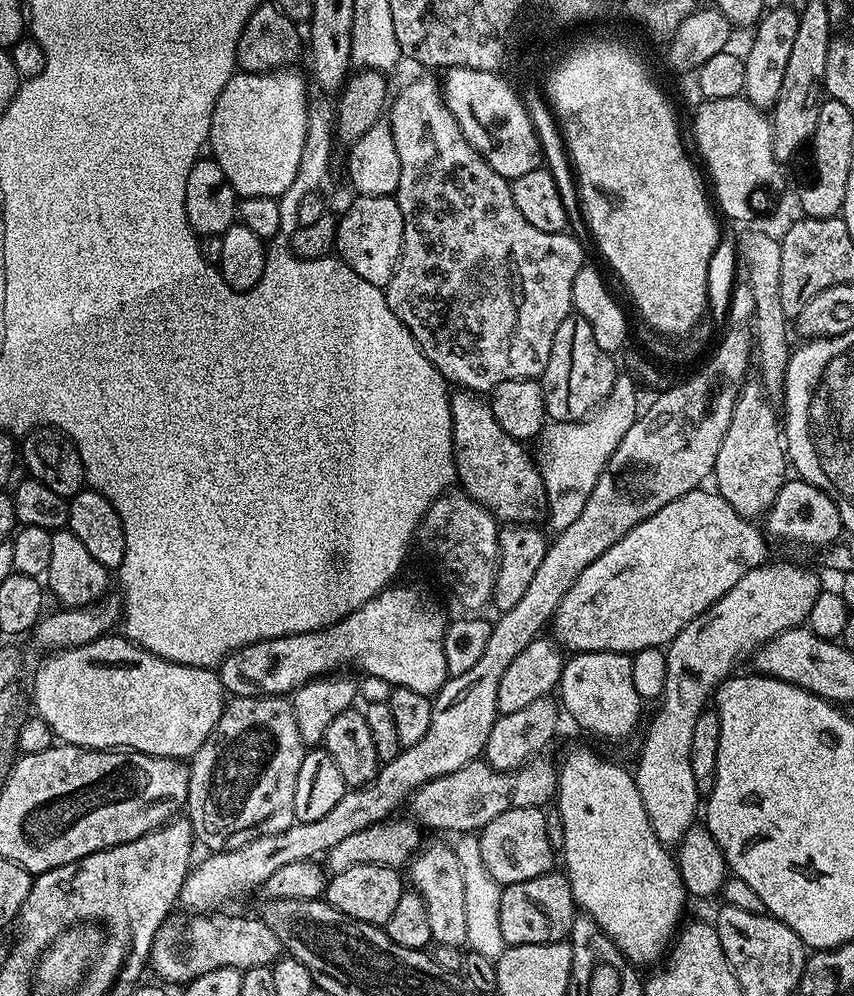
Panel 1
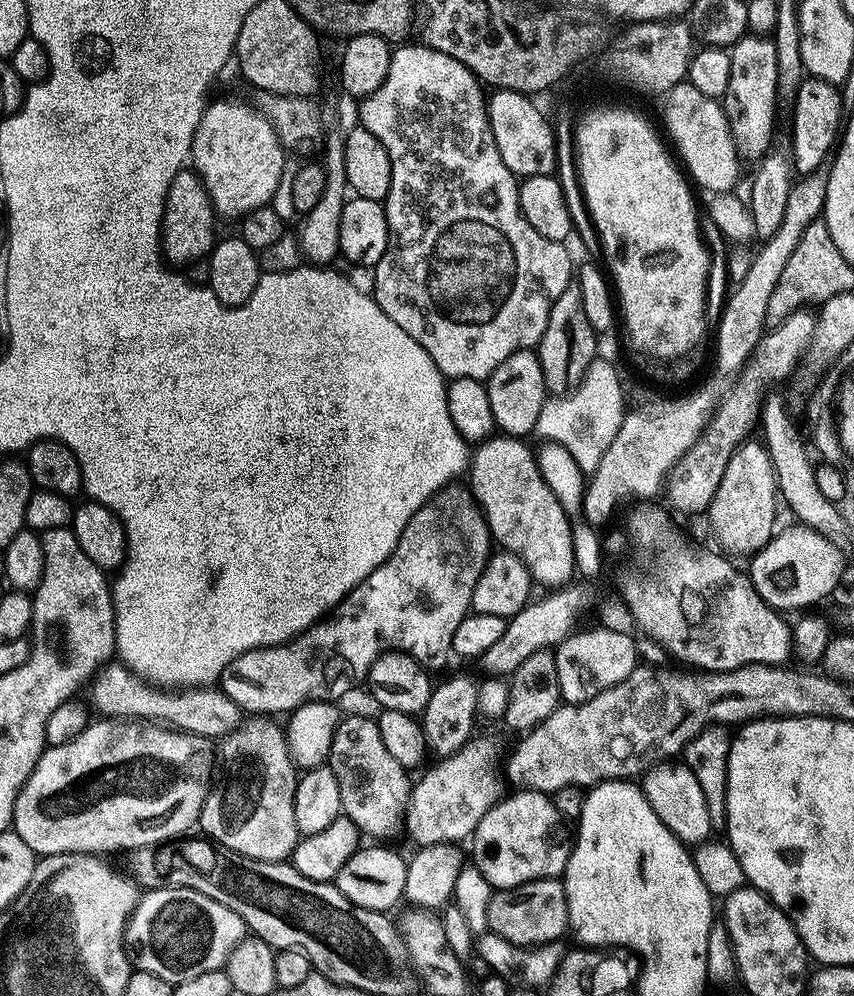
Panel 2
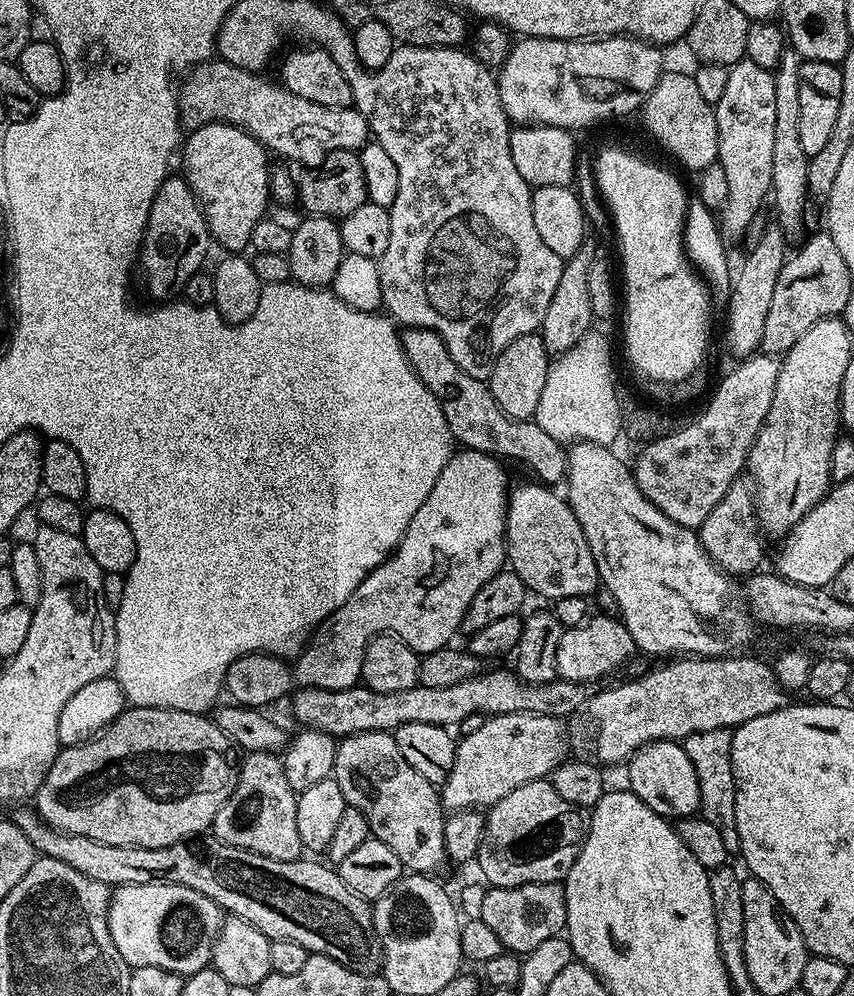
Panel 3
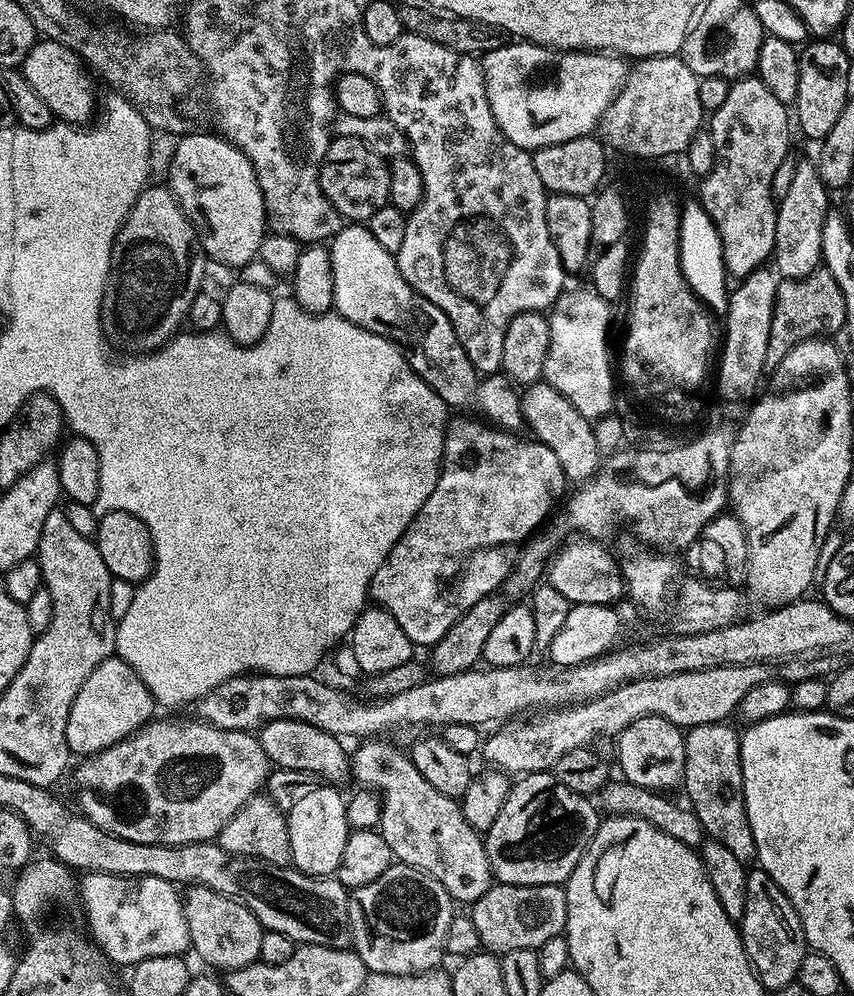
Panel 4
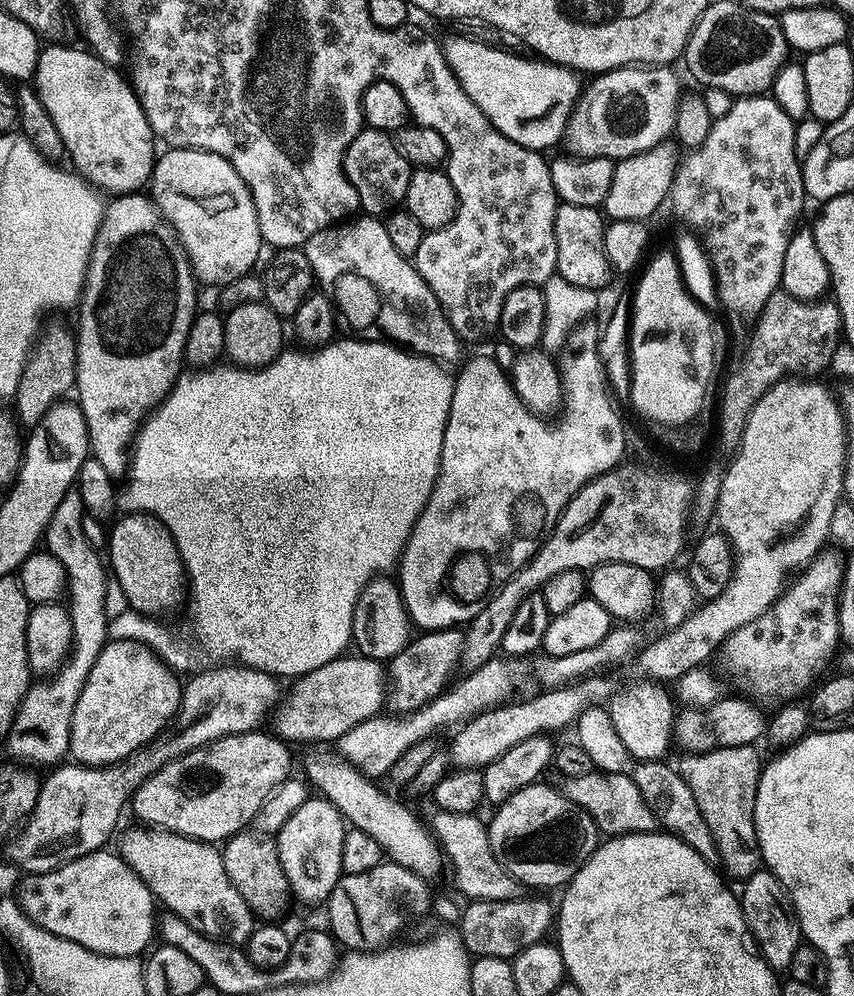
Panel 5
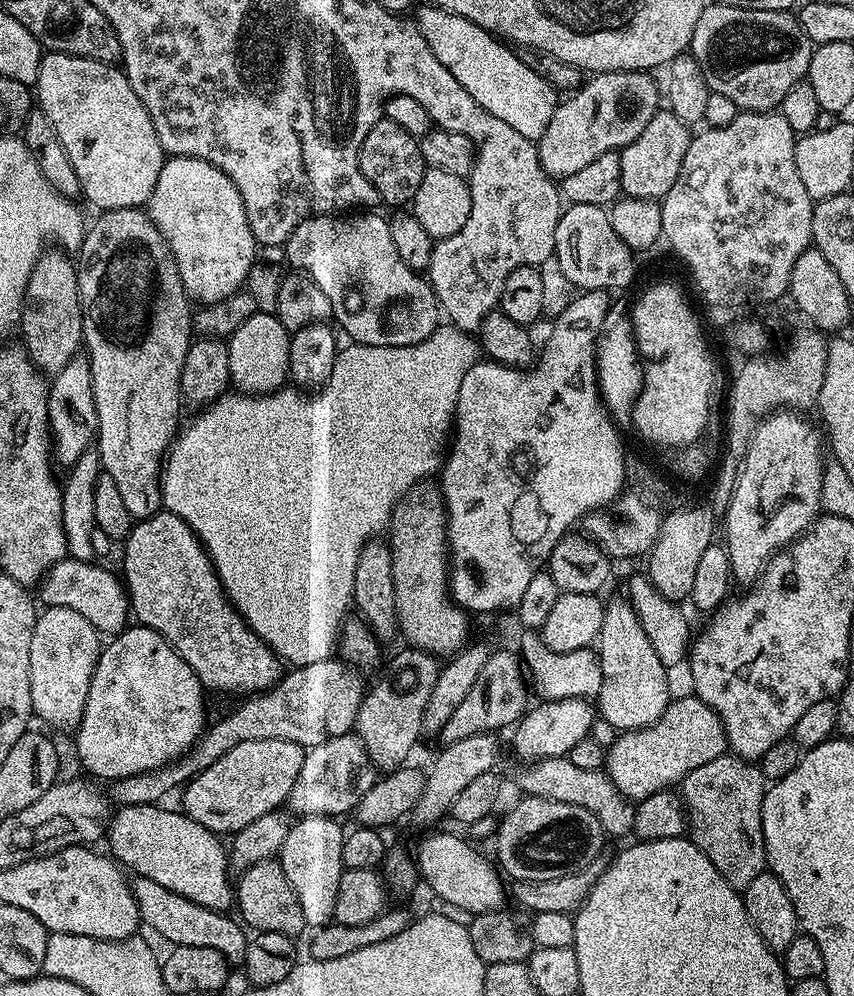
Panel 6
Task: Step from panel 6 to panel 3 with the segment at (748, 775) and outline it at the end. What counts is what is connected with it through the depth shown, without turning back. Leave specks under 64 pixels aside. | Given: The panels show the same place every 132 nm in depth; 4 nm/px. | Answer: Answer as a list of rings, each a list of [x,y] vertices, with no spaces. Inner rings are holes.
[[[727,728],[702,730],[698,734],[690,734],[682,743],[690,762],[694,762],[694,774],[698,774],[699,815],[704,816],[706,822],[711,822],[718,830],[718,834],[722,834],[729,854],[739,853],[740,839],[738,838],[738,826],[736,825],[736,779],[732,769],[732,732]]]

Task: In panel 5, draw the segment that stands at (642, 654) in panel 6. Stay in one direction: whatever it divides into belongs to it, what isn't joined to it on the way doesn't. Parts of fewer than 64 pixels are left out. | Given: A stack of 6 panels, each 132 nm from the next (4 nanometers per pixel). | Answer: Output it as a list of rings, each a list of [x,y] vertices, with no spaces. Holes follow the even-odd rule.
[[[636,682],[630,688],[617,691],[607,705],[610,718],[618,730],[618,737],[626,746],[626,750],[636,762],[646,760],[664,760],[668,747],[674,744],[674,700],[671,695],[663,692],[656,682]]]

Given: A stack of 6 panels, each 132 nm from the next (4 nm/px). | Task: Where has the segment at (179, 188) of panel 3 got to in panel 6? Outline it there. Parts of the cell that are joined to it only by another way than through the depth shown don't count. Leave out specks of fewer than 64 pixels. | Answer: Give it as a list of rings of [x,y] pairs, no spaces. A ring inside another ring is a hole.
[[[110,208],[99,213],[96,221],[91,221],[90,227],[84,233],[84,239],[80,242],[78,249],[78,275],[80,277],[80,305],[82,306],[82,326],[84,327],[83,347],[86,349],[90,374],[92,375],[92,393],[96,403],[96,431],[98,433],[94,444],[100,453],[100,467],[103,471],[114,478],[118,485],[122,499],[126,501],[126,510],[134,518],[153,516],[161,511],[162,501],[160,499],[160,477],[162,475],[162,461],[178,431],[176,419],[180,416],[180,371],[186,358],[186,350],[194,336],[192,327],[193,309],[188,308],[190,297],[184,289],[182,278],[178,274],[178,266],[174,262],[172,252],[168,248],[168,242],[158,230],[158,226],[152,221],[147,211],[140,208]]]

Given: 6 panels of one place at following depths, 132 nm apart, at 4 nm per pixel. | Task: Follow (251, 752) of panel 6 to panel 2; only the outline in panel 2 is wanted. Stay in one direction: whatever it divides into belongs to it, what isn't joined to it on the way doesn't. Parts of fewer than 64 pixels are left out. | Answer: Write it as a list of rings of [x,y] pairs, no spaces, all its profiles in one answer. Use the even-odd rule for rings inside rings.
[[[96,718],[70,742],[45,747],[28,781],[20,787],[10,828],[40,858],[63,852],[128,854],[191,833],[213,783],[214,744],[209,737],[177,732],[155,722]]]

